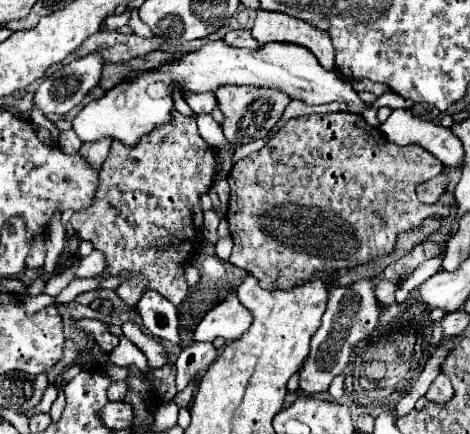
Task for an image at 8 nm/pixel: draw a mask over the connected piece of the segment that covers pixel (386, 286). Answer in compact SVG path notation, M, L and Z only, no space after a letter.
M380 282L376 288L378 288L376 296L378 296L378 300L380 300L382 304L392 304L392 302L394 302L396 286L394 286L392 282Z

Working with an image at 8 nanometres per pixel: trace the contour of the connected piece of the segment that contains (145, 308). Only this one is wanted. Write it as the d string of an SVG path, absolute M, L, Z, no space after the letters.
M146 290L138 302L138 312L142 316L144 326L160 338L168 338L178 342L178 328L176 328L176 306L160 296L156 290Z

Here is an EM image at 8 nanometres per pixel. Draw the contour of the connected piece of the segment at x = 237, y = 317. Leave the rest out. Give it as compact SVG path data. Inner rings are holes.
M232 288L228 290L226 298L220 304L206 312L206 316L202 318L194 332L194 340L200 342L212 342L214 338L236 340L246 332L246 328L250 328L252 320L254 318L250 316L250 310L238 300L236 290Z

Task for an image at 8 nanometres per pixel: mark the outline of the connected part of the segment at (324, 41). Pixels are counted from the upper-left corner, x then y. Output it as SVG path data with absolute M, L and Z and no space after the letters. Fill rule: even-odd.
M260 8L252 26L252 36L260 44L292 42L306 46L308 50L312 50L312 54L316 54L318 62L326 70L334 70L334 46L330 36L306 24L304 20L286 16L282 12L266 12Z

